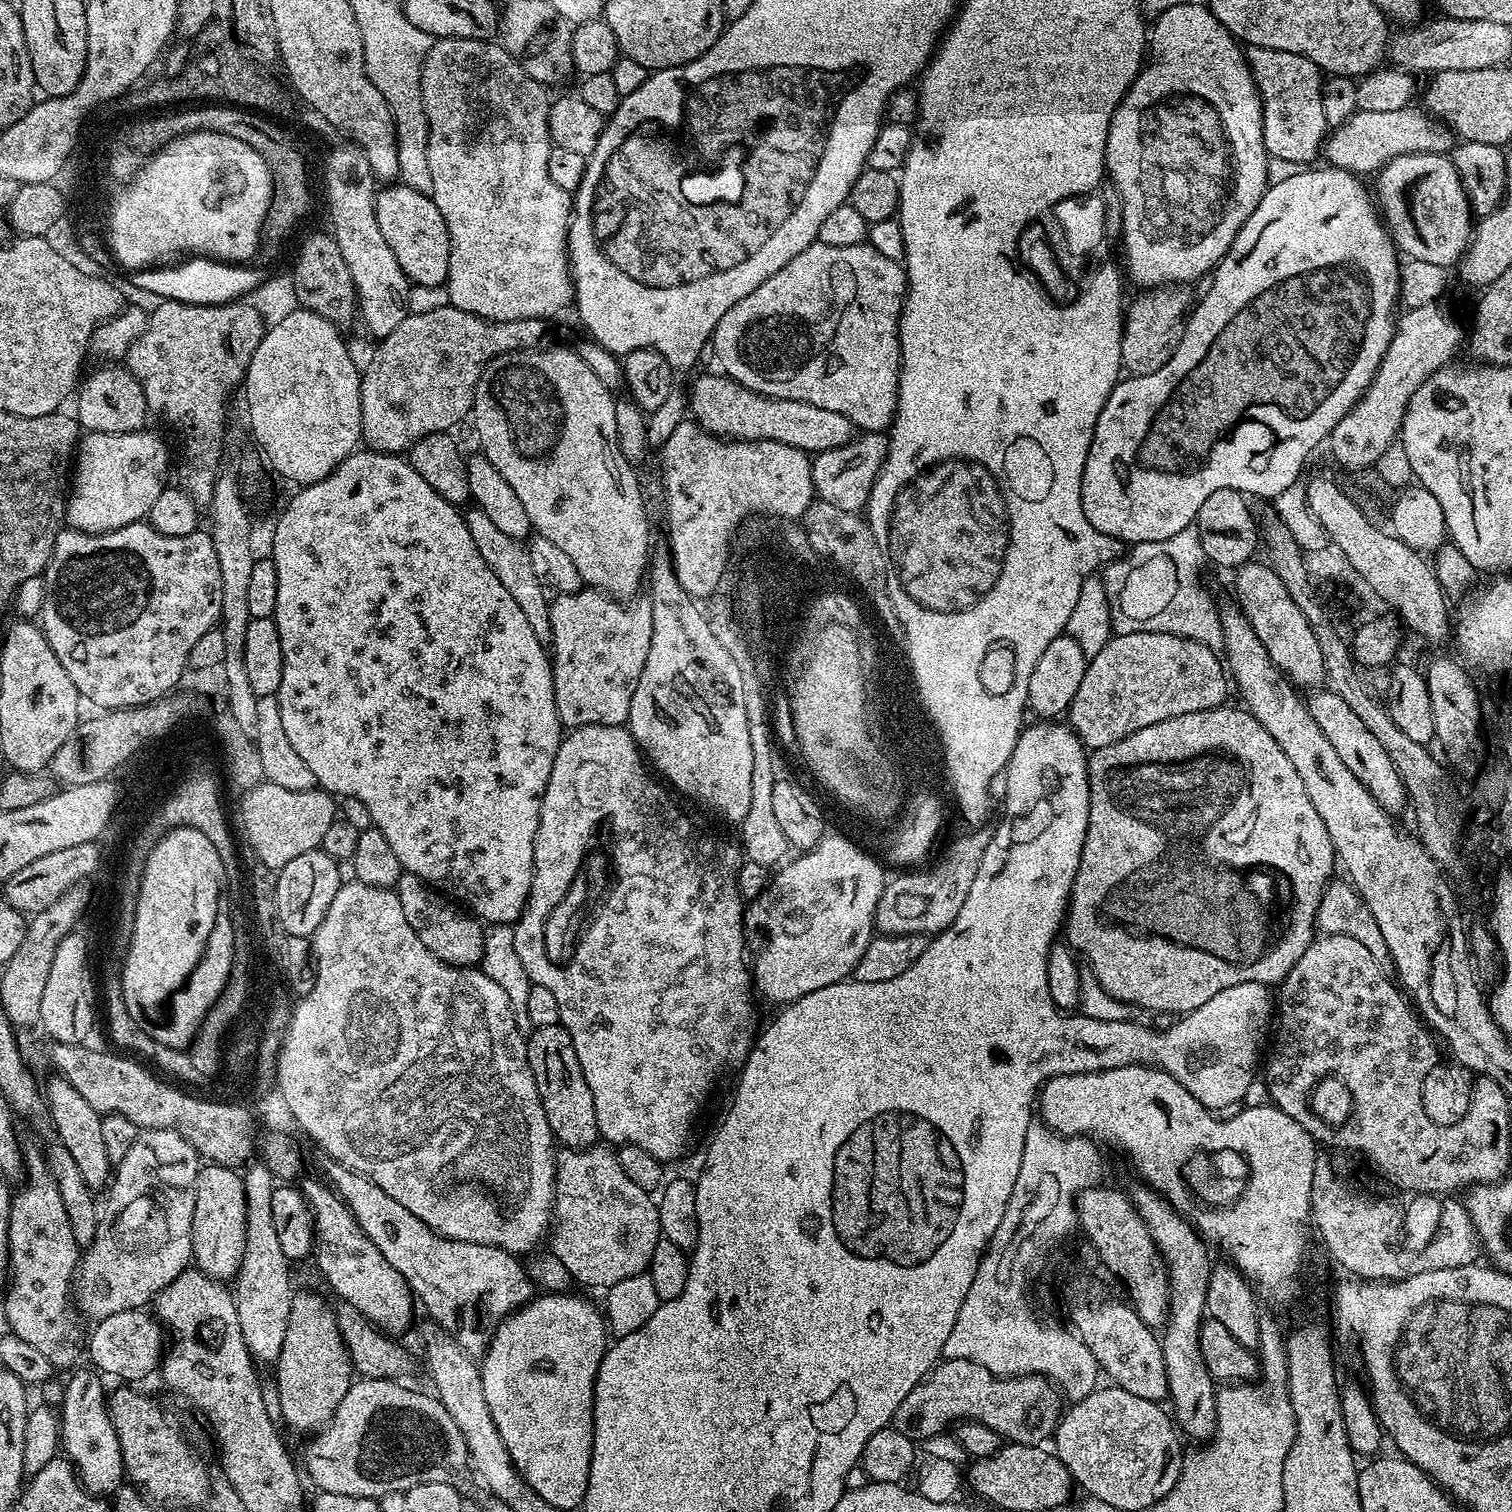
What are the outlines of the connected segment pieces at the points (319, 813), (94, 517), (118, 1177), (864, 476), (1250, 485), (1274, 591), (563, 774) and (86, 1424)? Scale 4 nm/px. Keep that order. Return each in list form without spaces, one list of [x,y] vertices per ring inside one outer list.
[[[263,782],[241,795],[238,802],[240,828],[244,831],[253,854],[257,856],[255,859],[273,870],[286,866],[286,862],[298,858],[298,854],[320,848],[322,838],[326,838],[326,830],[330,830],[330,826],[338,818],[337,801],[332,793],[325,792],[319,786],[287,789],[273,782]]]
[[[141,429],[126,434],[85,433],[77,443],[72,495],[65,505],[65,521],[86,533],[106,533],[143,521],[167,483],[170,452],[154,432]]]
[[[146,1128],[137,1135],[134,1146],[126,1150],[126,1158],[115,1165],[114,1179],[107,1189],[108,1201],[99,1209],[100,1221],[91,1244],[83,1249],[78,1265],[79,1279],[104,1280],[108,1288],[116,1292],[88,1292],[84,1304],[101,1317],[112,1312],[134,1312],[151,1305],[155,1296],[174,1278],[178,1278],[193,1263],[192,1223],[194,1222],[194,1198],[196,1176],[202,1167],[201,1157],[181,1132],[172,1128]]]
[[[861,431],[844,446],[815,453],[811,461],[816,496],[830,502],[830,506],[838,506],[838,510],[859,513],[867,509],[870,490],[887,456],[888,436],[883,432],[865,431]]]
[[[1331,166],[1323,167],[1293,171],[1296,172],[1293,176],[1277,184],[1275,181],[1265,190],[1262,202],[1258,202],[1254,214],[1246,218],[1230,250],[1216,265],[1211,277],[1212,285],[1193,307],[1184,336],[1178,342],[1170,362],[1166,362],[1162,370],[1154,370],[1154,374],[1129,375],[1121,379],[1114,386],[1110,398],[1106,398],[1106,406],[1102,406],[1102,414],[1098,414],[1094,438],[1086,454],[1086,466],[1082,470],[1082,510],[1086,510],[1088,527],[1112,535],[1128,546],[1162,542],[1162,538],[1174,538],[1178,530],[1193,527],[1198,510],[1202,510],[1202,502],[1206,502],[1214,490],[1238,490],[1249,498],[1281,496],[1299,481],[1296,479],[1308,455],[1323,440],[1325,443],[1331,437],[1334,426],[1342,422],[1344,415],[1359,402],[1360,395],[1370,386],[1386,354],[1386,346],[1390,346],[1392,329],[1398,319],[1396,308],[1402,260],[1396,243],[1388,234],[1369,185],[1367,188],[1357,173]]]
[[[1249,562],[1235,569],[1237,600],[1235,603],[1254,626],[1254,634],[1258,634],[1262,646],[1266,646],[1266,654],[1270,654],[1277,668],[1292,681],[1293,685],[1304,690],[1312,690],[1323,685],[1322,651],[1306,614],[1291,598],[1274,569],[1267,562],[1256,563]]]
[[[595,724],[571,729],[560,741],[554,770],[550,770],[544,797],[540,800],[530,894],[524,912],[514,925],[514,950],[518,950],[518,959],[529,980],[552,991],[558,1001],[560,1024],[574,1042],[586,1086],[590,1086],[594,1098],[594,1114],[601,1137],[612,1146],[633,1144],[641,1147],[661,1162],[676,1160],[683,1154],[688,1144],[688,1127],[696,1111],[703,1106],[708,1091],[727,1068],[743,1065],[758,1035],[756,1004],[752,1001],[754,981],[746,959],[746,904],[736,885],[736,875],[742,863],[741,849],[728,840],[699,832],[695,822],[668,797],[667,791],[669,789],[650,771],[636,739],[625,725]]]
[[[91,1367],[79,1368],[71,1373],[73,1376],[69,1378],[68,1384],[63,1385],[64,1398],[58,1404],[62,1452],[71,1460],[80,1483],[89,1492],[112,1494],[125,1483],[126,1469],[118,1434],[108,1413],[108,1396],[103,1384],[105,1381]]]

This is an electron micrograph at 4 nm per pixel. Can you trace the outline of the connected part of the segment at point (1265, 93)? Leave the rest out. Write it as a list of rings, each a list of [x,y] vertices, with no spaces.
[[[1249,47],[1246,55],[1248,68],[1260,92],[1260,105],[1264,107],[1262,134],[1269,157],[1273,161],[1296,164],[1292,166],[1311,165],[1311,160],[1321,155],[1330,131],[1326,114],[1322,114],[1322,71],[1302,54],[1284,50]]]

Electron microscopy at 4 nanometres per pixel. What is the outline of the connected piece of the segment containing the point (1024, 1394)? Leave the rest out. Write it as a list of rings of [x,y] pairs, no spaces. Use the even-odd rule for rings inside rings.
[[[941,1359],[936,1367],[920,1381],[906,1398],[898,1406],[894,1417],[894,1427],[902,1434],[911,1437],[927,1438],[939,1436],[949,1431],[948,1423],[961,1421],[976,1421],[996,1431],[1005,1441],[1014,1444],[1045,1443],[1044,1439],[1055,1433],[1056,1425],[1062,1415],[1060,1408],[1060,1396],[1055,1392],[1053,1381],[1040,1374],[1031,1376],[995,1376],[986,1366],[975,1364],[969,1360],[945,1360]]]

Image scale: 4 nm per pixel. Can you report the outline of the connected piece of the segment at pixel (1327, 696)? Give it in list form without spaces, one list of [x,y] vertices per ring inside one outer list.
[[[1312,690],[1307,693],[1306,703],[1314,722],[1318,722],[1318,730],[1322,730],[1322,734],[1326,734],[1326,739],[1334,746],[1334,750],[1338,750],[1338,758],[1346,762],[1350,774],[1354,774],[1354,778],[1358,778],[1358,782],[1366,786],[1366,790],[1375,798],[1378,806],[1385,808],[1389,814],[1396,814],[1396,811],[1406,804],[1403,780],[1399,777],[1394,762],[1390,760],[1390,753],[1382,748],[1369,727],[1354,714],[1350,705],[1338,694]]]

